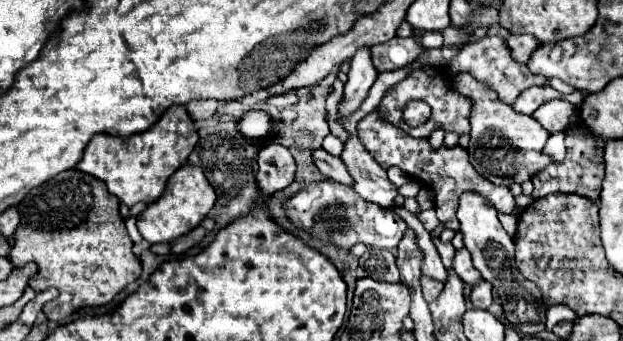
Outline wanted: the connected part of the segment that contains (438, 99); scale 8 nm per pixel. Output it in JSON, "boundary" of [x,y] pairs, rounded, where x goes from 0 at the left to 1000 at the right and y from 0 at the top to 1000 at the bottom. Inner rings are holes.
{"boundary":[[[676,194],[669,205],[663,205],[650,235],[631,246],[618,282],[612,287],[612,305],[605,317],[608,340],[628,364],[640,364],[644,375],[650,375],[663,405],[689,405],[695,381],[708,375],[714,387],[730,387],[734,399],[740,393],[753,393],[753,334],[756,334],[756,293],[750,293],[746,282],[740,282],[730,258],[727,258],[727,240],[717,235],[717,217],[705,199],[695,199],[695,194]],[[657,293],[679,293],[692,311],[692,346],[679,364],[679,370],[669,370],[669,375],[657,375],[644,358],[644,323],[650,317],[650,305]]]}

